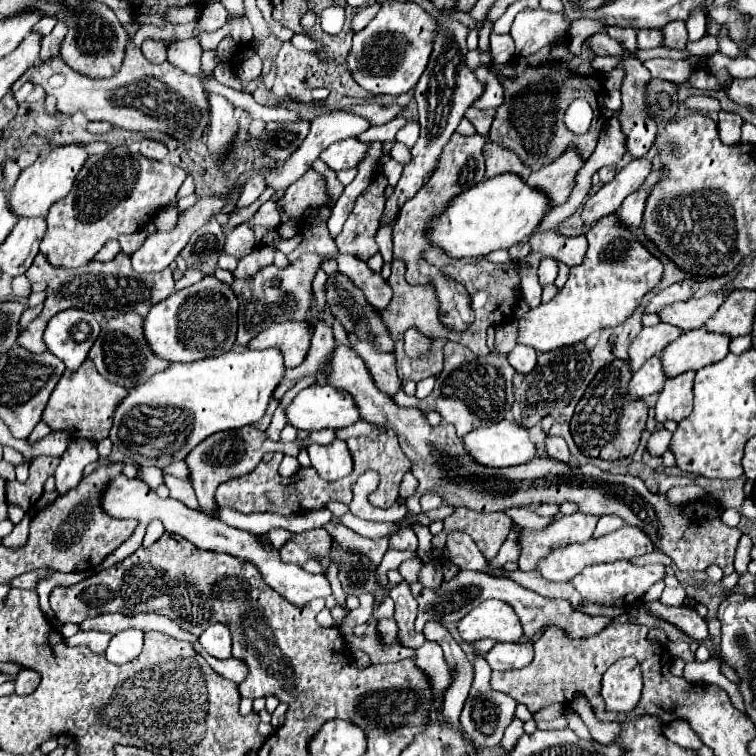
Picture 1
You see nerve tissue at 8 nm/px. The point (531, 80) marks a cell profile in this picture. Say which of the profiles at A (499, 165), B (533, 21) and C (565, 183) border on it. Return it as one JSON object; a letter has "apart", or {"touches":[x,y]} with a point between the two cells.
{"A":{"touches":[513,152]},"B":{"touches":[543,46]},"C":{"touches":[562,154]}}

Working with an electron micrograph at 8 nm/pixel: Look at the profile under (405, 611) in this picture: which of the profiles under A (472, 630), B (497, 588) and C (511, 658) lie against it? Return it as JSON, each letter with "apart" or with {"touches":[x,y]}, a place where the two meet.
{"A":"apart","B":{"touches":[418,608]},"C":"apart"}

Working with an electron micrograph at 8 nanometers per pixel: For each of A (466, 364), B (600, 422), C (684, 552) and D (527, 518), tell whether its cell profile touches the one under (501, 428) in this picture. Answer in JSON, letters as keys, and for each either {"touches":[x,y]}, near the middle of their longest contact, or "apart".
{"A":{"touches":[482,426]},"B":"apart","C":{"touches":[491,465]},"D":"apart"}

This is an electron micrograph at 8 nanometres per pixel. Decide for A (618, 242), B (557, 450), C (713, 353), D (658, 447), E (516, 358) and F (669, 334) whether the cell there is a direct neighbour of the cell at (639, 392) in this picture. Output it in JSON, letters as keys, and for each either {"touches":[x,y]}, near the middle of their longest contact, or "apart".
{"A":"apart","B":"apart","C":{"touches":[663,366]},"D":"apart","E":"apart","F":{"touches":[646,360]}}

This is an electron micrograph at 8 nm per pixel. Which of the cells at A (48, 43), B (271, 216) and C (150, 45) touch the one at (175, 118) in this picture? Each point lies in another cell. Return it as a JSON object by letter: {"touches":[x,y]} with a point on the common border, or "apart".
{"A":{"touches":[49,59]},"B":"apart","C":{"touches":[148,58]}}

